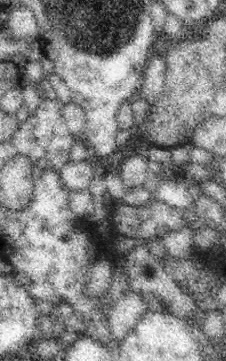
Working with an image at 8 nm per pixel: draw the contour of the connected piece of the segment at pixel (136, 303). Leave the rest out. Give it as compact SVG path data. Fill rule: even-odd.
M132 290L116 300L112 311L108 313L114 341L122 341L129 337L138 328L148 311L151 311L148 300Z

